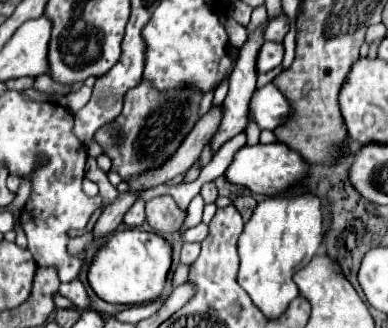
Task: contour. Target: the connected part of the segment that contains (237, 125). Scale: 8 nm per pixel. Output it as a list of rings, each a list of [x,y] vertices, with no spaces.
[[[262,27],[256,29],[240,49],[240,59],[230,75],[230,89],[224,99],[224,119],[220,129],[212,137],[212,151],[218,151],[222,143],[232,139],[246,127],[248,99],[256,89],[256,51],[264,43],[264,39],[260,39],[260,31]]]

